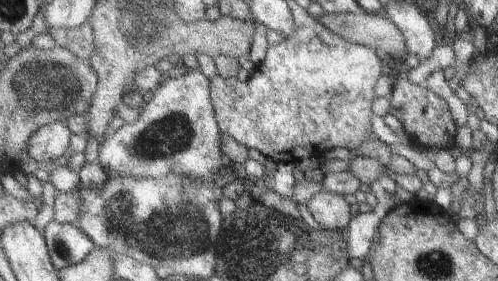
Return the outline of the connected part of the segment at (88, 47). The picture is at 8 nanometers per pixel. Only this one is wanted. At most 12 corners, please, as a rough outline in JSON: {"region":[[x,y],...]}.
{"region":[[90,21],[75,29],[54,29],[57,45],[91,59],[95,32]]}

